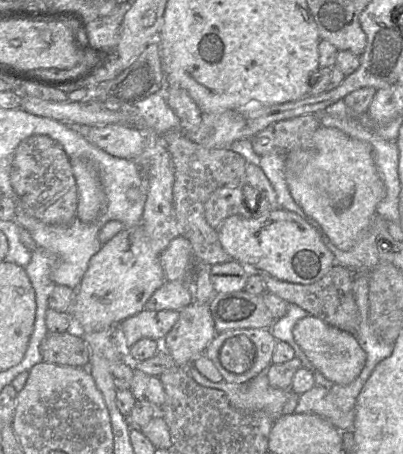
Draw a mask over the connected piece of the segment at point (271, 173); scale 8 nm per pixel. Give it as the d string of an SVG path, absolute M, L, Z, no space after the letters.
M270 153L268 155L260 156L257 164L268 180L270 181L276 195L277 201L281 209L294 212L300 217L304 218L310 225L312 225L319 234L322 230L317 221L305 215L302 208L294 201L289 192L284 173L285 153Z

